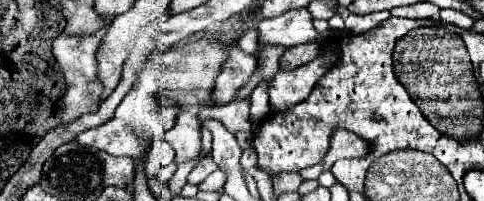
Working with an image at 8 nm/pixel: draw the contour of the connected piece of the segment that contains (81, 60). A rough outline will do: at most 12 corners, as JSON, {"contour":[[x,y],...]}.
{"contour":[[61,34],[53,56],[65,78],[61,124],[99,108],[91,36]]}

